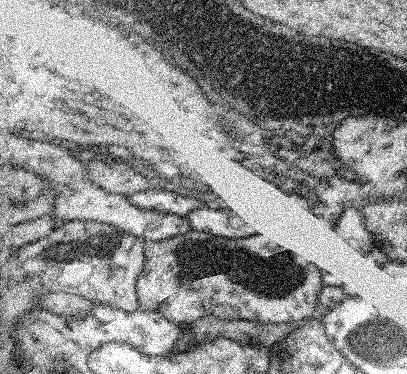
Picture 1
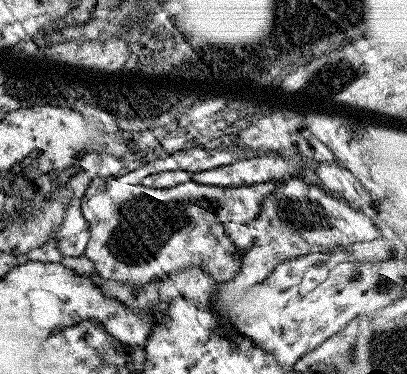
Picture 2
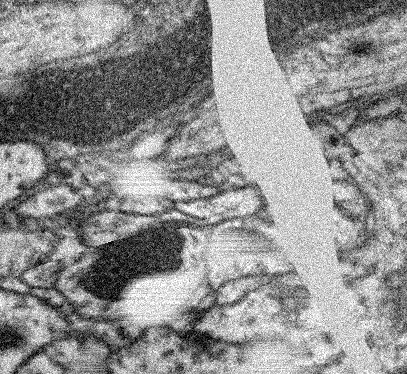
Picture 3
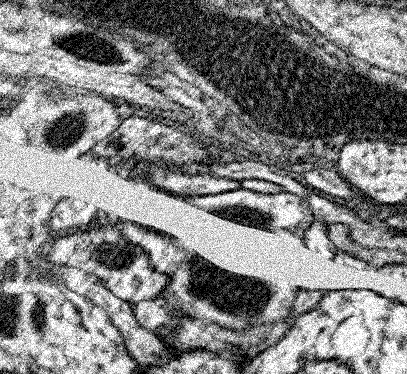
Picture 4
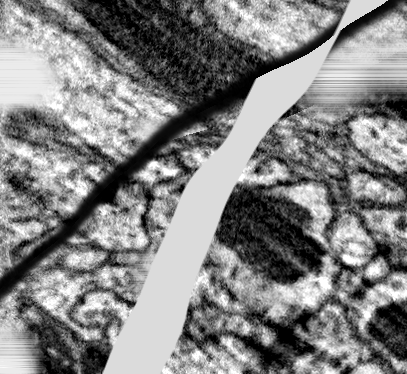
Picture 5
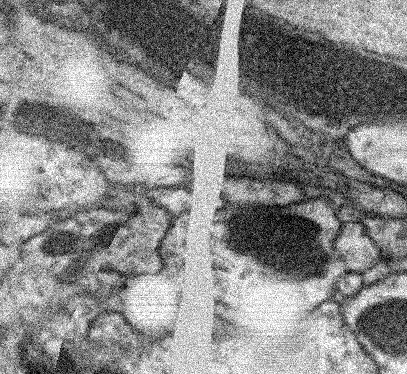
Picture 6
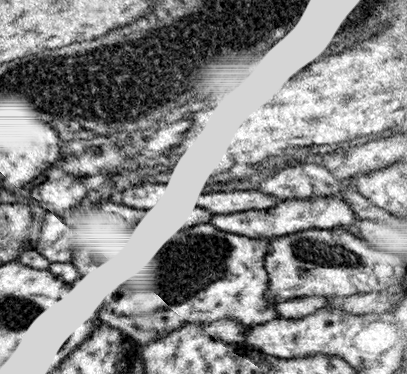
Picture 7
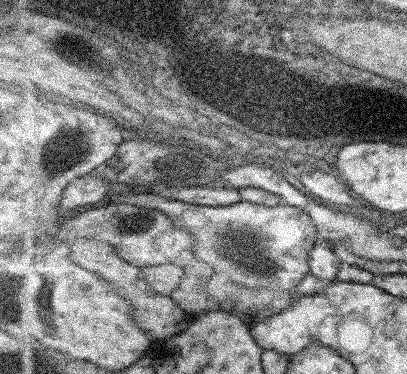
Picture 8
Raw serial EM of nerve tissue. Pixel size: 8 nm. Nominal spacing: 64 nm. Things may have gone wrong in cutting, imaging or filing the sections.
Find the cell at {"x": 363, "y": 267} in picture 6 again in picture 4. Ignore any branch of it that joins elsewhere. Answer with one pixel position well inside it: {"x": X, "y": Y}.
{"x": 320, "y": 245}

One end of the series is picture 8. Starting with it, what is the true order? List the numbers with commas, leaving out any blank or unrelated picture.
8, 4, 2, 3, 7, 1, 5, 6

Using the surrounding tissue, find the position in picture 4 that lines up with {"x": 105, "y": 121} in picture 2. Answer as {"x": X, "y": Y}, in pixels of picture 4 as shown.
{"x": 324, "y": 144}

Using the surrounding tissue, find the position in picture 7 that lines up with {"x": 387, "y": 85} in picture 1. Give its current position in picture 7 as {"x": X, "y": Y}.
{"x": 6, "y": 91}

